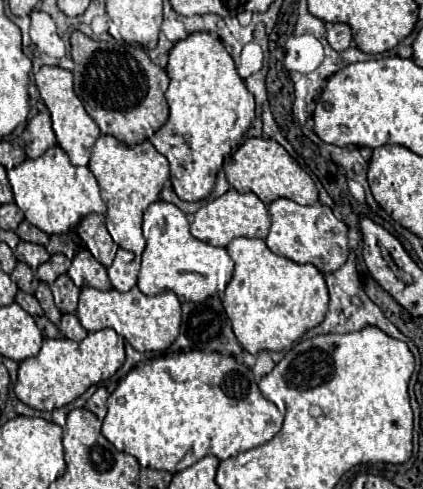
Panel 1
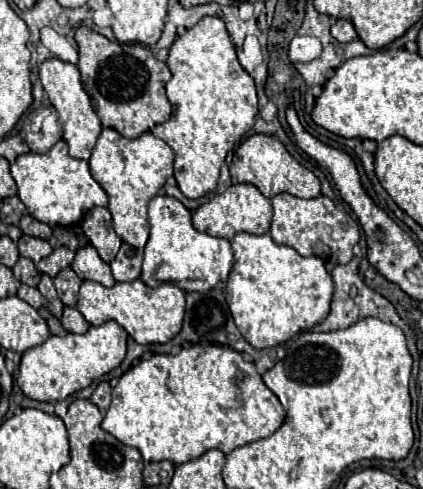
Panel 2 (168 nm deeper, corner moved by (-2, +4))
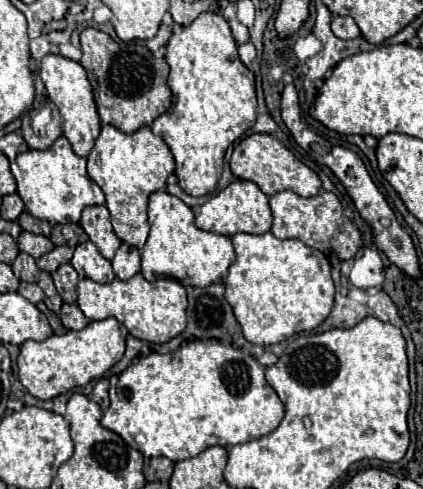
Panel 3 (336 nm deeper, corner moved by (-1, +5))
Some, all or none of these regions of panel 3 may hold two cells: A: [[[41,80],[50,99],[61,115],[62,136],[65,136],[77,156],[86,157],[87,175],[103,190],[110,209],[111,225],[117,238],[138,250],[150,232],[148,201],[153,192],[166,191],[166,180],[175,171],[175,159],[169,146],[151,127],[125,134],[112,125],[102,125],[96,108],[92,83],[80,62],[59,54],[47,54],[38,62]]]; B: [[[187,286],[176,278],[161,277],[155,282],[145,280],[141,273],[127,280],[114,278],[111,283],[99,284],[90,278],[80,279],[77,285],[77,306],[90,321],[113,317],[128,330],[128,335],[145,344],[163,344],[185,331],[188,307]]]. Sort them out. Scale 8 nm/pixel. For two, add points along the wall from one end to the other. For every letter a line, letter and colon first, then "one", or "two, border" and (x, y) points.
A: two, border (102, 125), (95, 141), (87, 156)
B: one

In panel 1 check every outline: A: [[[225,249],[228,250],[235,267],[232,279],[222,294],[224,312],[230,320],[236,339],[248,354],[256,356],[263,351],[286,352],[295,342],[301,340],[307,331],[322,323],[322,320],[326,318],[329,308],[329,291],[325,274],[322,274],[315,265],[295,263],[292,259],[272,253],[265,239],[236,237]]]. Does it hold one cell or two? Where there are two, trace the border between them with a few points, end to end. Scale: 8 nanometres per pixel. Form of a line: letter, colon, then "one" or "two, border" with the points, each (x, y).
A: one

